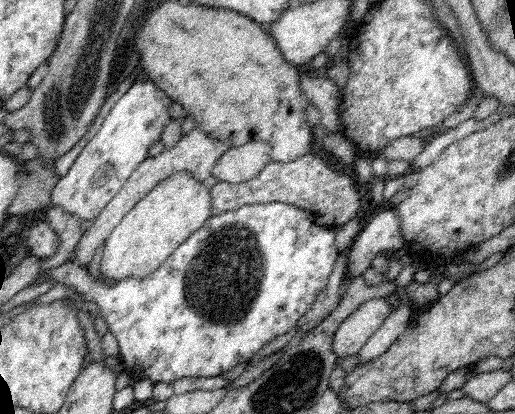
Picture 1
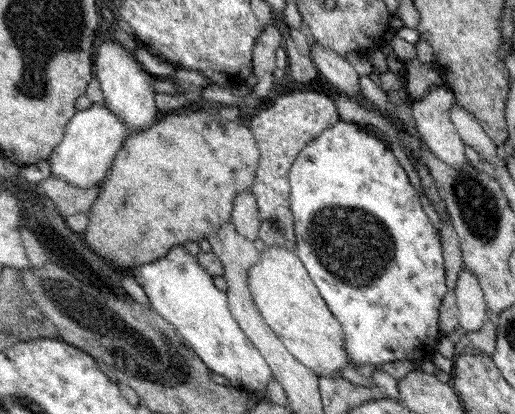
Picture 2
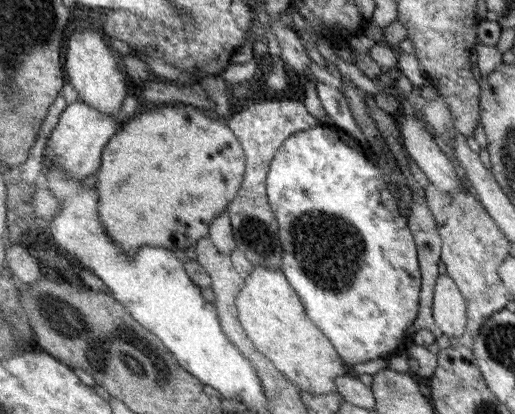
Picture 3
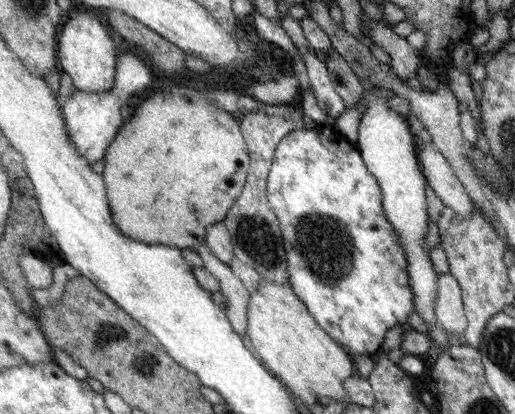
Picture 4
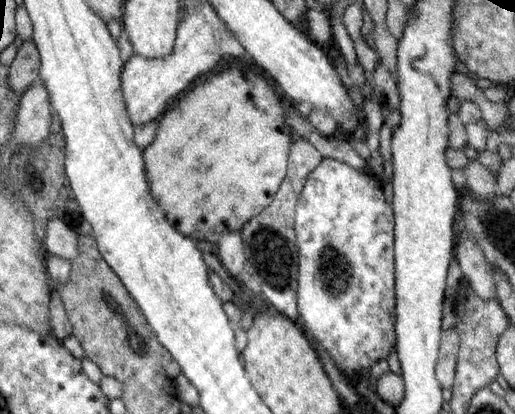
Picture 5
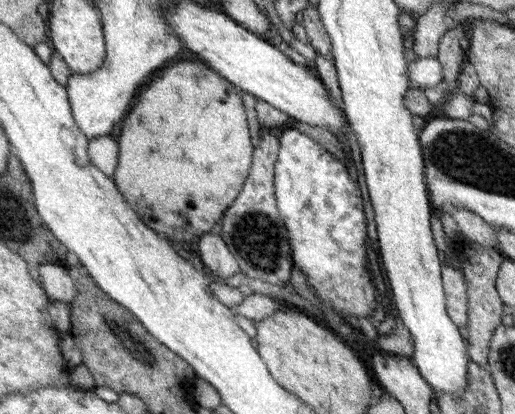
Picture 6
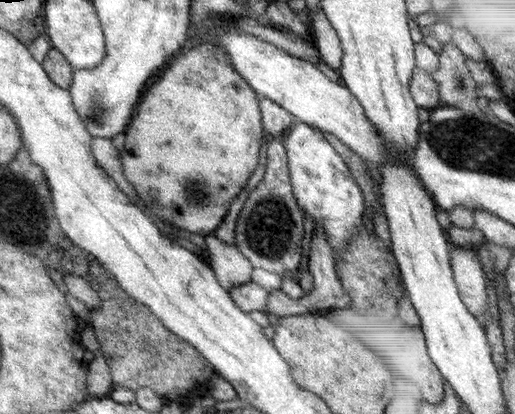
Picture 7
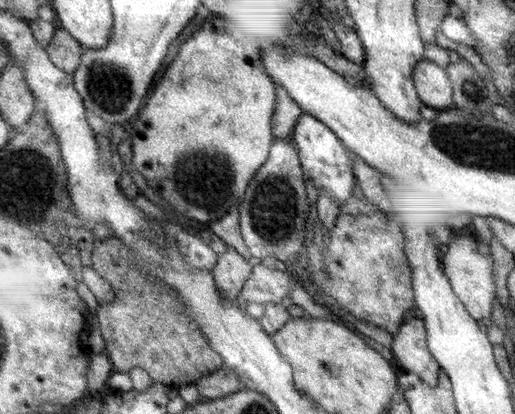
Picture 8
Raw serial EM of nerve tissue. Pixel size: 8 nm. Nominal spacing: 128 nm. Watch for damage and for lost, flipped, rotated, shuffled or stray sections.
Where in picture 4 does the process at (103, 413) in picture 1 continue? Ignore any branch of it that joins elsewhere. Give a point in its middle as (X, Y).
(394, 402)

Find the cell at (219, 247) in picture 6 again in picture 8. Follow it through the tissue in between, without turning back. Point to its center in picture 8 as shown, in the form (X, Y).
(232, 271)

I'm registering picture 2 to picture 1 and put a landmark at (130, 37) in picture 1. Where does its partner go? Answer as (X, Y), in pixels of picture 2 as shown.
(100, 282)

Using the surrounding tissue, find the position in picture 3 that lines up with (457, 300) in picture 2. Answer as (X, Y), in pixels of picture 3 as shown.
(437, 304)

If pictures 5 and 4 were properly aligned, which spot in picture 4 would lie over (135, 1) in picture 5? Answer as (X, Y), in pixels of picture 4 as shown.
(62, 30)

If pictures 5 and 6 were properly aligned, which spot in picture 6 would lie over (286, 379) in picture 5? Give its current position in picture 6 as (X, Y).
(302, 358)

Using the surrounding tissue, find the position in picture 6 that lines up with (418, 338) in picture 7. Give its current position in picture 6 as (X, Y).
(403, 347)

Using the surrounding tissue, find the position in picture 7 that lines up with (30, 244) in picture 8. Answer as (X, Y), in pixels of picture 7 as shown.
(27, 261)

